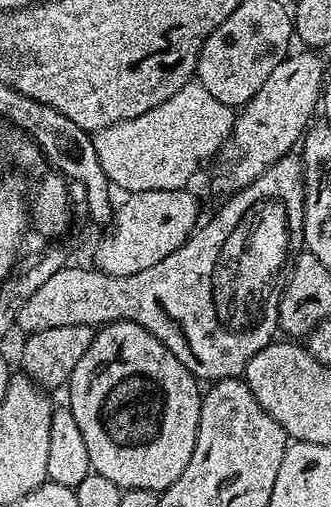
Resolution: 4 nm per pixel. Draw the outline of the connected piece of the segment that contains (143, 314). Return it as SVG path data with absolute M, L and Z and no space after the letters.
M295 154L282 156L254 182L229 194L208 224L197 226L187 241L170 257L133 275L108 275L95 266L66 265L49 277L18 309L16 327L24 333L58 329L58 325L86 325L93 329L106 323L137 323L160 339L197 380L215 381L243 376L254 353L266 349L278 335L280 296L297 255L304 245L304 164Z

